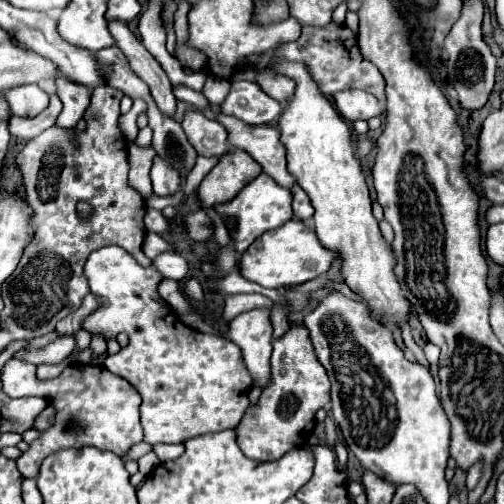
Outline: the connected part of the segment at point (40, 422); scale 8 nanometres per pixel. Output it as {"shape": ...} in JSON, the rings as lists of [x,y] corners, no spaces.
{"shape":[[[47,406],[47,408],[37,416],[37,420],[35,420],[35,424],[33,424],[33,430],[45,430],[45,428],[49,428],[49,426],[53,424],[53,416],[55,416],[55,410],[53,410],[51,406]]]}

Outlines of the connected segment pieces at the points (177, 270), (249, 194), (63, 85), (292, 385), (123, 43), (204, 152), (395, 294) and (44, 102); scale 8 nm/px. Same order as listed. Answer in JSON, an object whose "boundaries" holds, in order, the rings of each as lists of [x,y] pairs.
{"boundaries":[[[[171,250],[161,252],[161,254],[153,260],[153,266],[155,266],[165,278],[173,278],[173,280],[183,280],[185,274],[189,272],[187,262],[185,262],[179,254],[175,254],[175,252],[171,252]]],[[[259,174],[251,184],[247,184],[233,200],[229,200],[227,204],[219,204],[215,206],[215,210],[219,214],[225,216],[235,216],[237,218],[237,230],[235,230],[235,248],[237,252],[245,252],[245,248],[249,248],[249,244],[259,238],[263,232],[267,230],[275,230],[281,228],[285,222],[289,222],[293,218],[293,210],[291,210],[291,192],[281,188],[279,184],[275,184],[273,178],[269,178],[267,174]]],[[[57,78],[57,96],[63,102],[63,112],[57,118],[57,126],[75,128],[77,120],[83,116],[85,108],[91,100],[91,88],[81,88],[81,84],[73,84],[73,80]]],[[[293,322],[289,330],[273,340],[271,384],[261,392],[255,408],[247,408],[241,424],[235,428],[237,444],[247,458],[269,462],[281,458],[293,448],[301,448],[315,428],[315,412],[329,402],[329,378],[315,356],[305,326]]],[[[107,20],[107,28],[115,40],[115,46],[121,46],[121,52],[125,52],[125,58],[133,66],[133,72],[151,88],[151,96],[157,108],[161,108],[165,116],[175,118],[177,98],[173,96],[171,82],[161,64],[147,52],[147,48],[135,38],[123,20]]],[[[187,110],[181,126],[199,156],[221,156],[227,152],[227,130],[219,122],[205,118],[199,110]]],[[[283,62],[275,66],[275,70],[297,82],[293,98],[281,112],[279,128],[281,142],[287,148],[287,168],[295,176],[297,184],[307,192],[315,208],[315,234],[327,250],[337,252],[345,284],[353,294],[363,298],[371,316],[385,326],[401,330],[403,324],[409,324],[411,304],[405,300],[397,274],[393,272],[397,258],[393,258],[391,244],[387,244],[375,216],[371,214],[369,188],[365,184],[361,164],[353,158],[349,124],[321,94],[303,64]]],[[[35,84],[17,86],[5,92],[11,112],[21,118],[35,118],[49,106],[49,96]]]]}

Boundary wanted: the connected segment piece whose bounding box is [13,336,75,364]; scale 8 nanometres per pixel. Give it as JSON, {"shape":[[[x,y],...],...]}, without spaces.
{"shape":[[[65,336],[65,338],[59,338],[59,340],[55,340],[53,344],[49,344],[45,348],[19,350],[19,352],[15,352],[13,358],[17,358],[17,360],[21,358],[21,360],[31,362],[31,364],[43,364],[43,362],[57,364],[63,358],[67,358],[73,350],[75,350],[75,338],[73,336]]]}

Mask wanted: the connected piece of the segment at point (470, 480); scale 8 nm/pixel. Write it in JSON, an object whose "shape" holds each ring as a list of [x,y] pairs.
{"shape":[[[477,462],[474,464],[468,471],[466,477],[466,487],[469,491],[472,491],[481,477],[481,470],[482,470],[483,463]]]}

